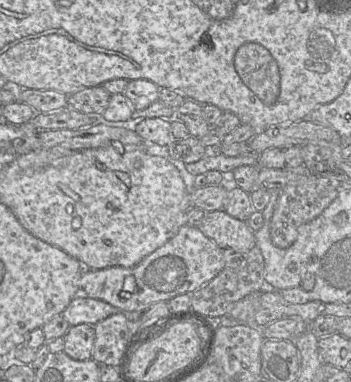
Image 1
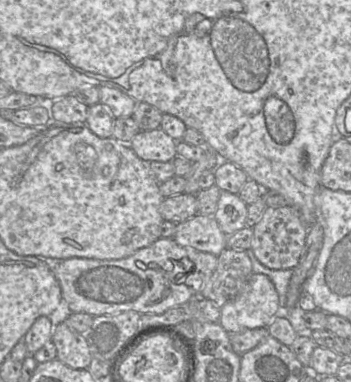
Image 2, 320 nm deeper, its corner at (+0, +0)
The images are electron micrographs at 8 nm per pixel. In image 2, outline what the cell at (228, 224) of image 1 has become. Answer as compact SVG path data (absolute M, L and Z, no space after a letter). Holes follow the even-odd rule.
M197 214L177 223L173 239L180 246L218 256L227 248L228 236L220 229L214 216Z

